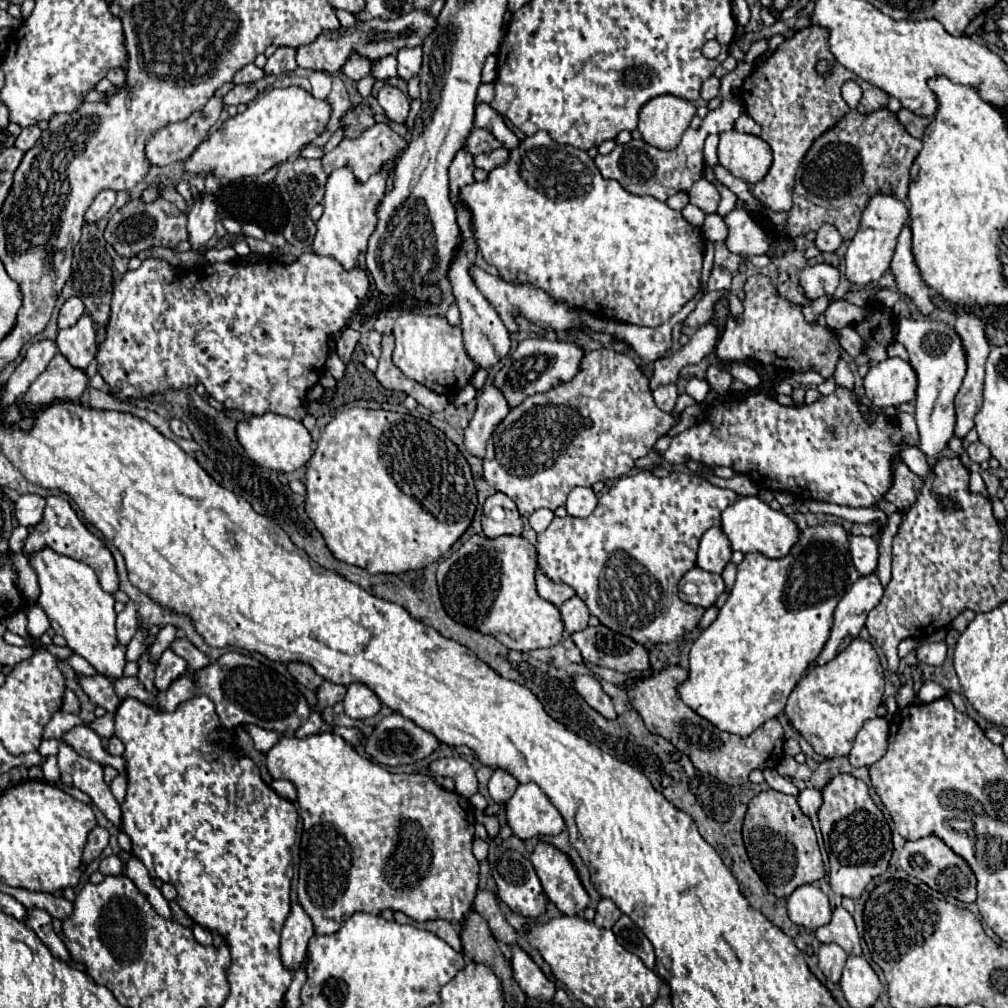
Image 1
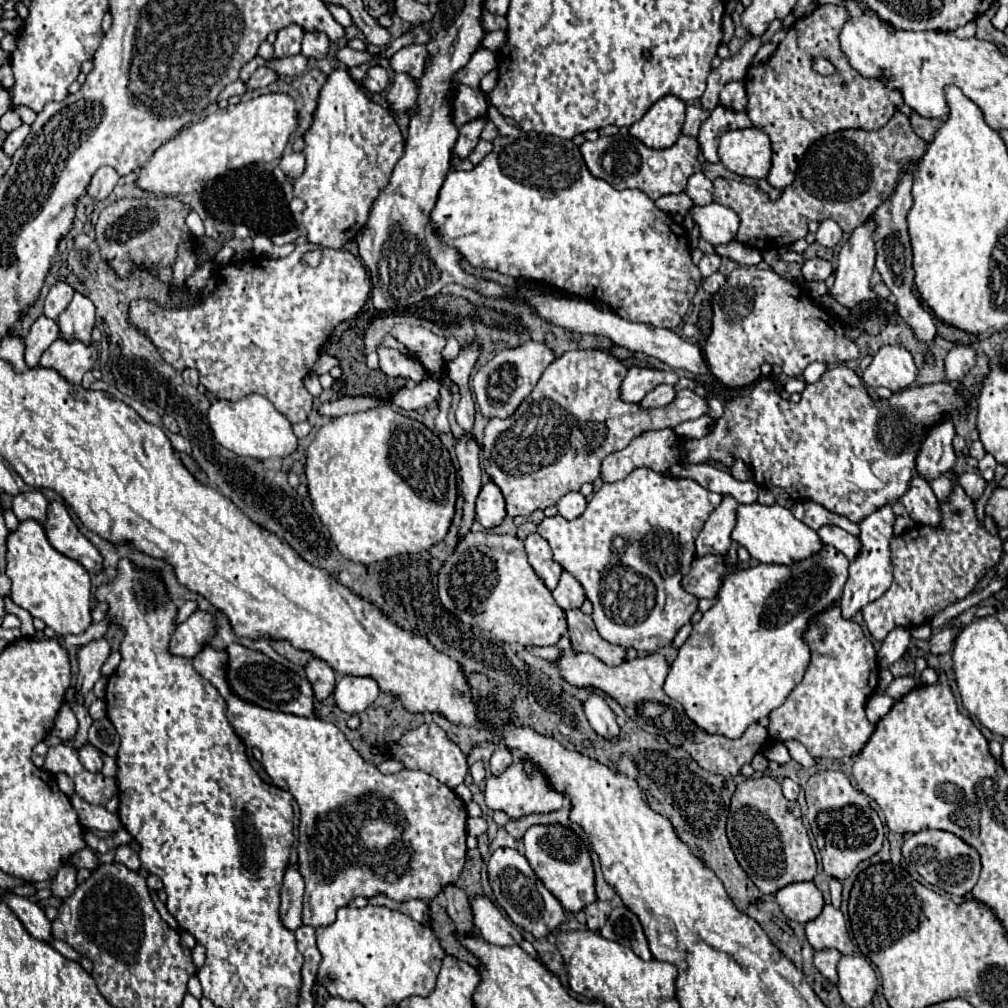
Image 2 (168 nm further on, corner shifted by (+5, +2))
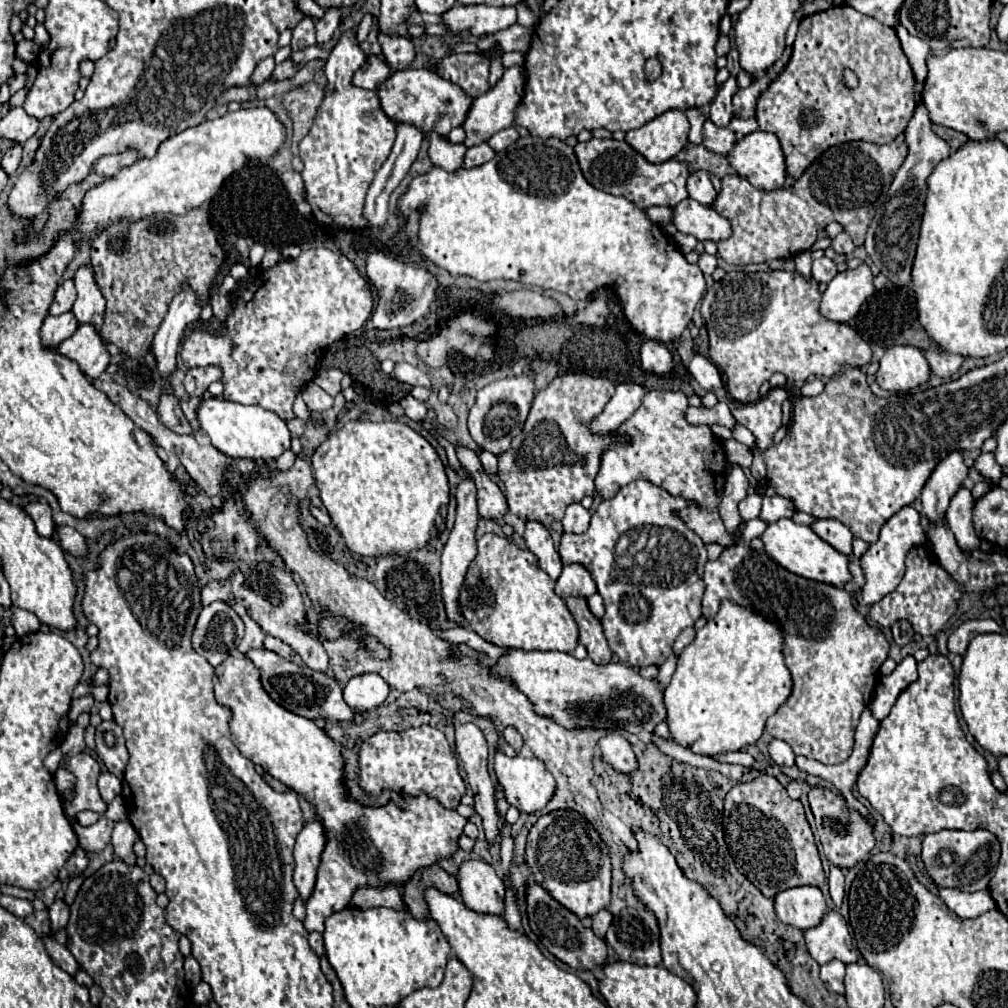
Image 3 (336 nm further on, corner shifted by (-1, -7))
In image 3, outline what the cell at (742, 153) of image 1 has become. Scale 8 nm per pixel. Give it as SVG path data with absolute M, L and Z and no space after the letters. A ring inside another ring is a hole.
M752 132L744 136L728 154L730 166L758 190L782 188L786 166L780 142L770 132Z

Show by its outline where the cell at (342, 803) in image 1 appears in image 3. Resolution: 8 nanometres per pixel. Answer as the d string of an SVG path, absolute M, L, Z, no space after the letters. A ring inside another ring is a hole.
M228 656L220 666L214 668L214 694L216 694L216 700L218 700L220 704L228 706L230 712L232 712L230 730L232 730L234 740L238 740L238 748L242 748L242 754L244 754L246 758L250 758L254 764L262 766L270 776L278 778L286 788L290 788L292 792L304 796L304 798L310 802L310 806L314 808L314 814L316 814L318 818L322 818L320 822L322 822L322 826L324 826L324 830L326 830L326 840L328 840L328 842L326 842L324 852L322 852L322 856L320 856L320 866L318 866L318 876L316 876L316 888L314 888L314 894L312 894L310 900L306 902L306 920L304 920L304 928L306 928L308 932L324 932L324 920L326 920L330 914L348 908L348 906L350 906L350 900L352 900L352 894L354 894L358 888L362 888L362 886L370 886L370 888L402 886L402 884L406 884L420 868L428 868L428 866L436 864L436 862L442 860L442 858L452 858L452 856L458 852L458 838L462 836L464 824L466 824L468 820L466 820L464 816L460 816L456 810L444 808L436 798L428 796L426 792L422 792L422 794L418 794L418 796L404 796L404 804L406 804L404 808L400 808L398 804L394 804L394 800L390 800L386 806L366 806L366 804L362 804L362 802L358 802L358 800L352 800L350 794L348 794L348 788L346 788L346 784L344 784L344 780L346 780L346 770L344 770L344 756L342 756L340 744L338 744L334 738L330 738L324 730L320 730L312 720L300 718L300 716L296 716L296 714L292 714L292 712L286 712L286 708L274 704L274 702L270 700L270 696L266 696L266 692L262 692L262 684L258 684L258 670L256 670L254 664L250 664L250 660L246 660L244 656Z

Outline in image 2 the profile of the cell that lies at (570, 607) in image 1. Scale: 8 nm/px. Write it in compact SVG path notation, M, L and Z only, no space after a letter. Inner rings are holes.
M562 571L562 577L560 577L556 589L552 591L552 595L554 595L556 603L558 603L564 611L580 607L580 605L584 603L584 599L586 599L584 587L582 587L568 571Z

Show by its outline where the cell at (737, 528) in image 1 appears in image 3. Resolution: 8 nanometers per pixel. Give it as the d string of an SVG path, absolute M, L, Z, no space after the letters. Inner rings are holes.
M782 518L778 522L770 522L760 538L762 538L764 550L772 558L772 562L776 562L778 566L786 568L792 574L798 574L808 580L832 584L838 588L842 588L842 584L846 584L846 580L850 580L848 556L834 550L828 542L824 542L820 536L816 536L812 532L812 528L808 528L808 526L796 524L790 518Z

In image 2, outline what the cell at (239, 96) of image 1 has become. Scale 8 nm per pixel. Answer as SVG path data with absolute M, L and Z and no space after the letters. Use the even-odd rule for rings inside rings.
M258 67L256 73L252 73L250 81L248 81L248 89L254 91L254 89L260 89L260 87L268 87L272 81L278 79L278 73L270 67Z

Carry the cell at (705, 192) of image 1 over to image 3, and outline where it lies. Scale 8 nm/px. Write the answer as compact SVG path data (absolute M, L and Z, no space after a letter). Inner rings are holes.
M692 172L686 188L688 188L690 198L700 202L702 206L712 206L712 202L716 200L716 190L706 172Z

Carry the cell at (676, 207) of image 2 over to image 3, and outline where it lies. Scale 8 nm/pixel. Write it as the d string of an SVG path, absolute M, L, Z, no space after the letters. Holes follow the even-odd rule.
M654 206L654 208L648 208L646 214L650 216L650 220L654 220L654 224L658 226L668 226L674 218L674 212L672 208L660 208L660 206Z

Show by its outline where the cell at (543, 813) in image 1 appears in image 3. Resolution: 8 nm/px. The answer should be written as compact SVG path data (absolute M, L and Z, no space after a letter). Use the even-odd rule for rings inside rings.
M498 750L496 758L494 758L494 770L496 770L498 784L504 788L506 802L510 806L518 808L520 812L532 814L532 812L544 810L544 806L552 800L552 796L556 792L556 780L554 780L554 776L546 770L546 766L538 758L524 758L524 756L508 758L506 754L502 754Z

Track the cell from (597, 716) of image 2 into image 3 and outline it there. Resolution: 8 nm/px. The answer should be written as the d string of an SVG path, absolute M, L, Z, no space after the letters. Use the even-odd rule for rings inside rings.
M610 732L608 736L600 738L598 746L600 746L602 758L618 772L634 772L634 768L638 766L630 742L618 732Z

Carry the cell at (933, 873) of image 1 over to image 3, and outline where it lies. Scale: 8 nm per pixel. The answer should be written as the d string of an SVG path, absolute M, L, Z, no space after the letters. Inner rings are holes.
M942 830L928 834L922 840L922 862L930 880L940 888L958 888L964 892L986 890L990 878L994 876L994 868L998 866L998 840L994 840L994 836L986 830Z

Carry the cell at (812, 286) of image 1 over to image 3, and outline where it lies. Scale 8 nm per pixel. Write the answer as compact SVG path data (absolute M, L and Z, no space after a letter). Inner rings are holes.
M822 256L822 258L812 262L812 278L816 282L826 282L828 284L836 274L838 274L836 264L832 260L828 260L826 256Z

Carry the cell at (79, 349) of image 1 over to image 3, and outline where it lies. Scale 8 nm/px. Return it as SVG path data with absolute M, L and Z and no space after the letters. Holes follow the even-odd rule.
M80 268L74 276L74 284L78 290L78 298L72 306L72 314L76 316L78 324L90 324L96 328L96 332L100 332L102 322L104 322L106 300L94 282L92 270Z

